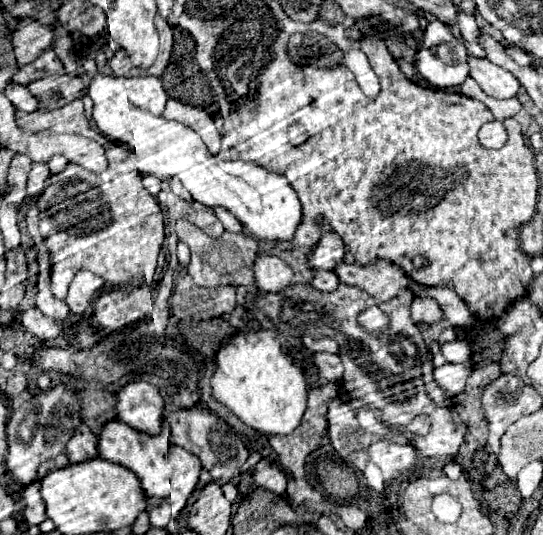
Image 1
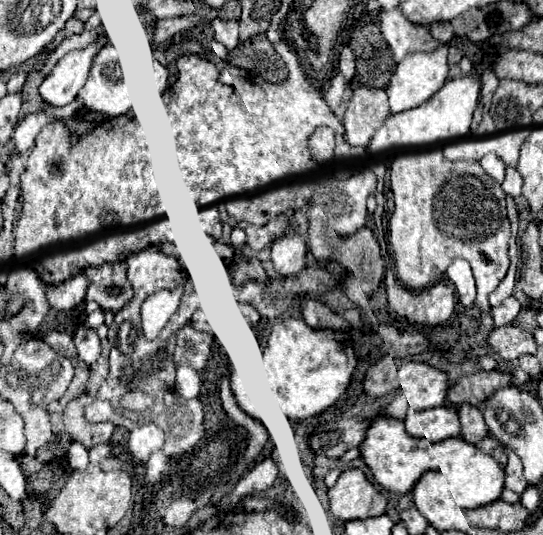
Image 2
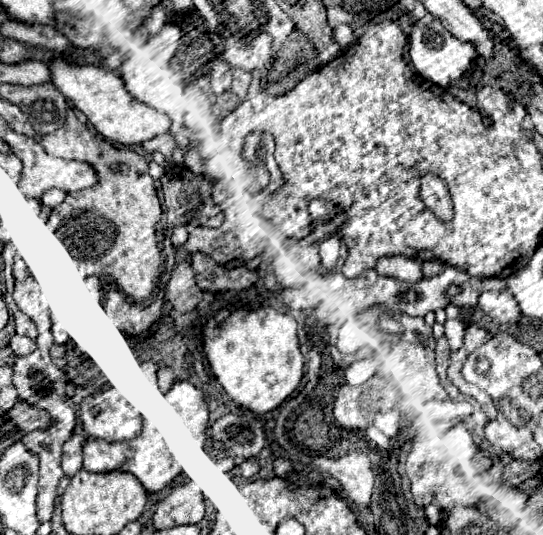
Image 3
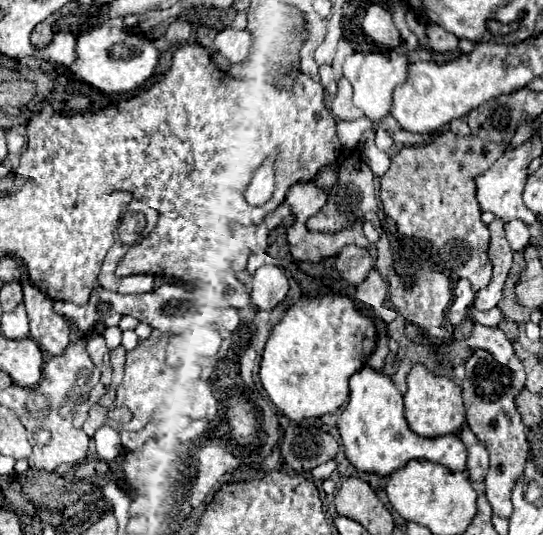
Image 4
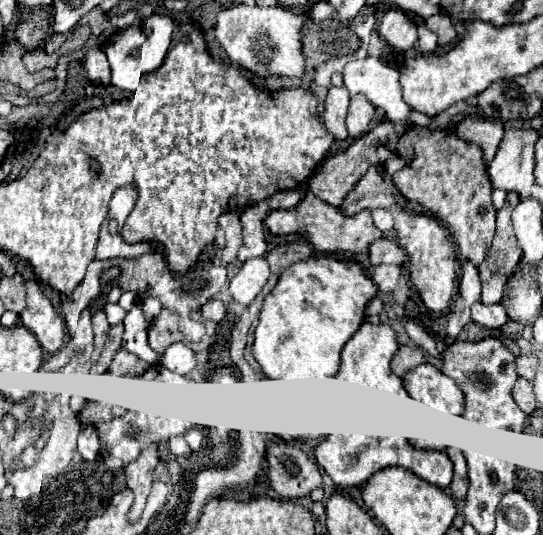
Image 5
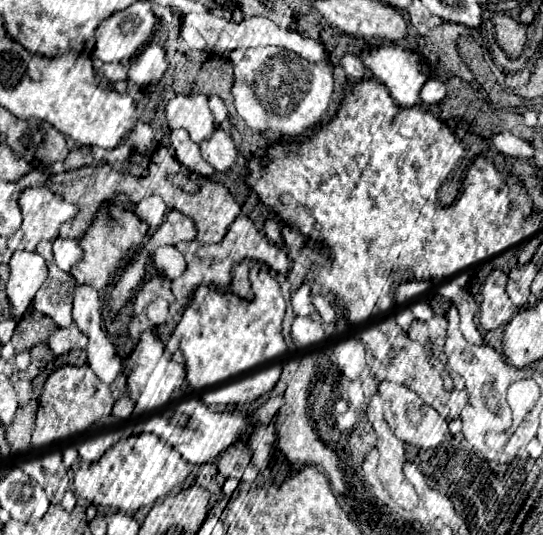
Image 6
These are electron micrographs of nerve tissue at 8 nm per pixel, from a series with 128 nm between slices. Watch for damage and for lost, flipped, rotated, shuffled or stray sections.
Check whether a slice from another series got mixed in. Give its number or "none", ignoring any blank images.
none

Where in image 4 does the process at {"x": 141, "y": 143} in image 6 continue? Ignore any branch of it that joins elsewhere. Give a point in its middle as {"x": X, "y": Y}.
{"x": 372, "y": 76}

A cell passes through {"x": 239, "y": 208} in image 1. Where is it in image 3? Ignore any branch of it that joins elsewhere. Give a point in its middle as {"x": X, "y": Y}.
{"x": 116, "y": 117}

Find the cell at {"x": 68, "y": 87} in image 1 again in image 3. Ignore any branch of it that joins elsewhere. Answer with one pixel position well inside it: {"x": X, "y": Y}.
{"x": 44, "y": 107}

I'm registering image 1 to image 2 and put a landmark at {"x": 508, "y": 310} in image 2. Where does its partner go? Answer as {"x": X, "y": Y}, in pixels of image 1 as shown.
{"x": 35, "y": 324}

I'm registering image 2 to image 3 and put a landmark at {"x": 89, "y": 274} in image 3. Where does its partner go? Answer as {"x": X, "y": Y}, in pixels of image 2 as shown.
{"x": 465, "y": 261}

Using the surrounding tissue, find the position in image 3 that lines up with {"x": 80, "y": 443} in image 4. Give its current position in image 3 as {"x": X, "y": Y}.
{"x": 488, "y": 434}

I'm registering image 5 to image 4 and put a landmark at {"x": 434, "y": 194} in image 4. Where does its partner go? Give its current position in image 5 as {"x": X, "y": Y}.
{"x": 444, "y": 171}

